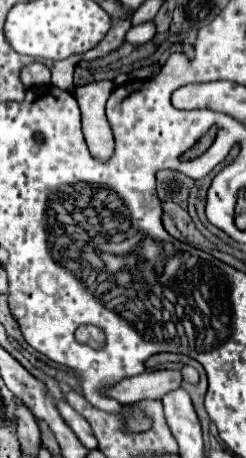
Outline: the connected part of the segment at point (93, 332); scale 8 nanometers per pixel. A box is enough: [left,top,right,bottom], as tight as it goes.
[76,326,104,348]

